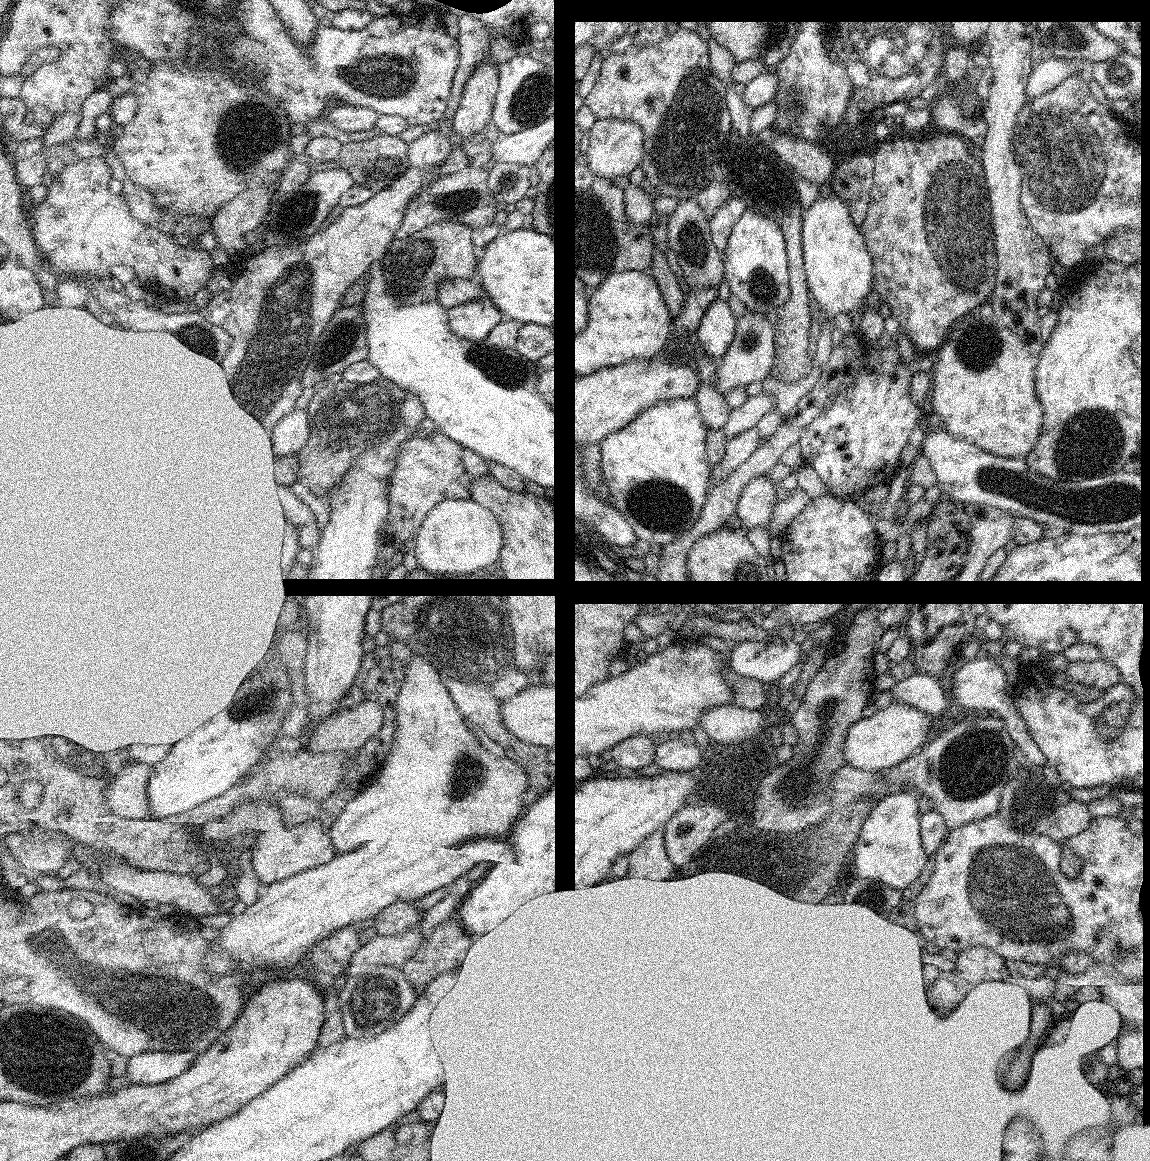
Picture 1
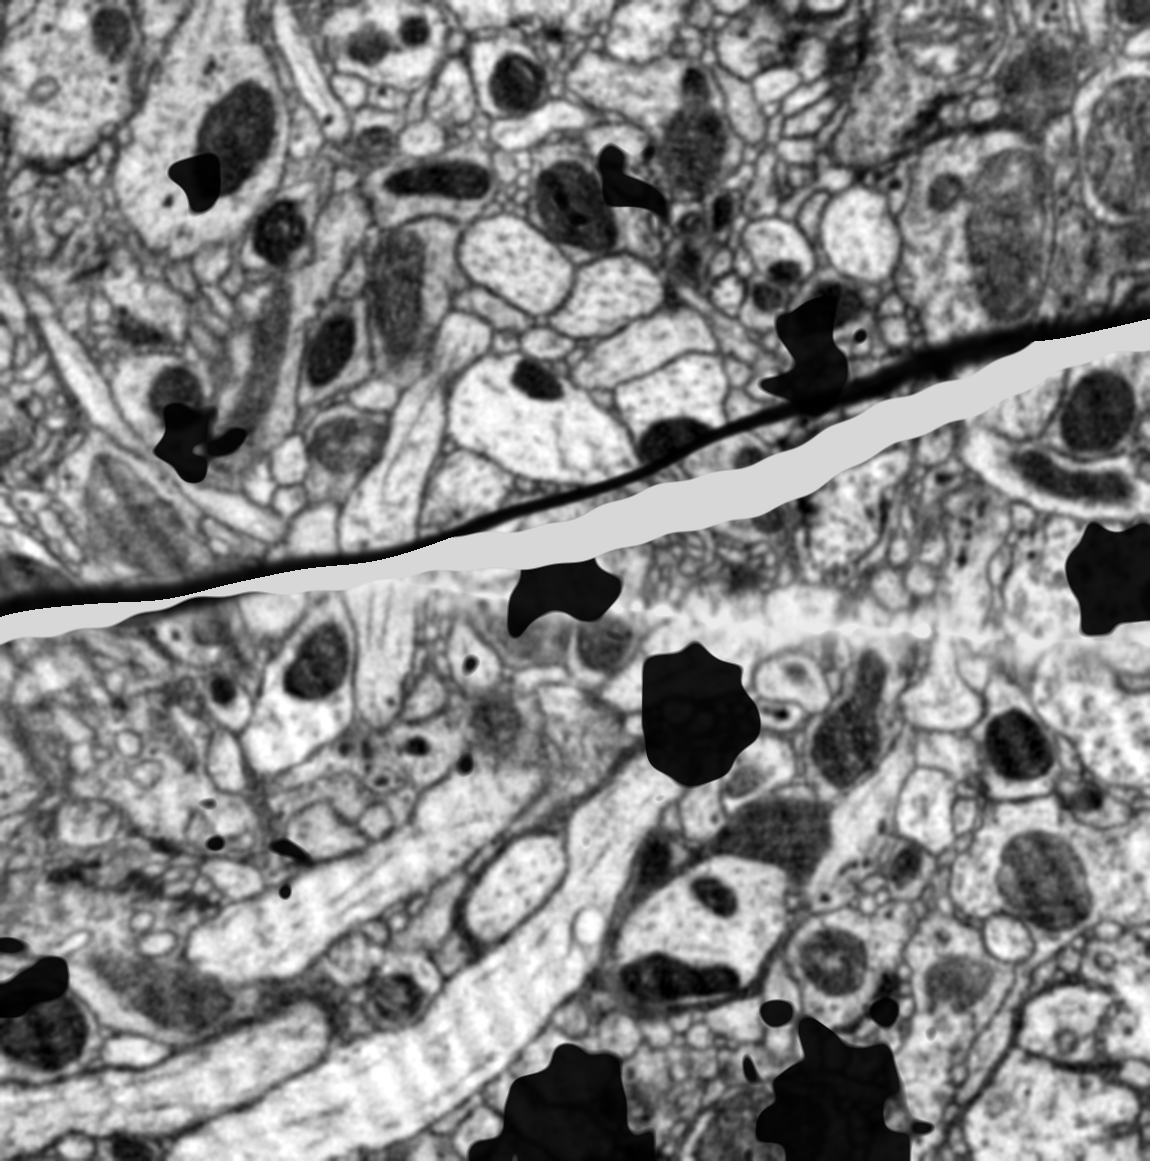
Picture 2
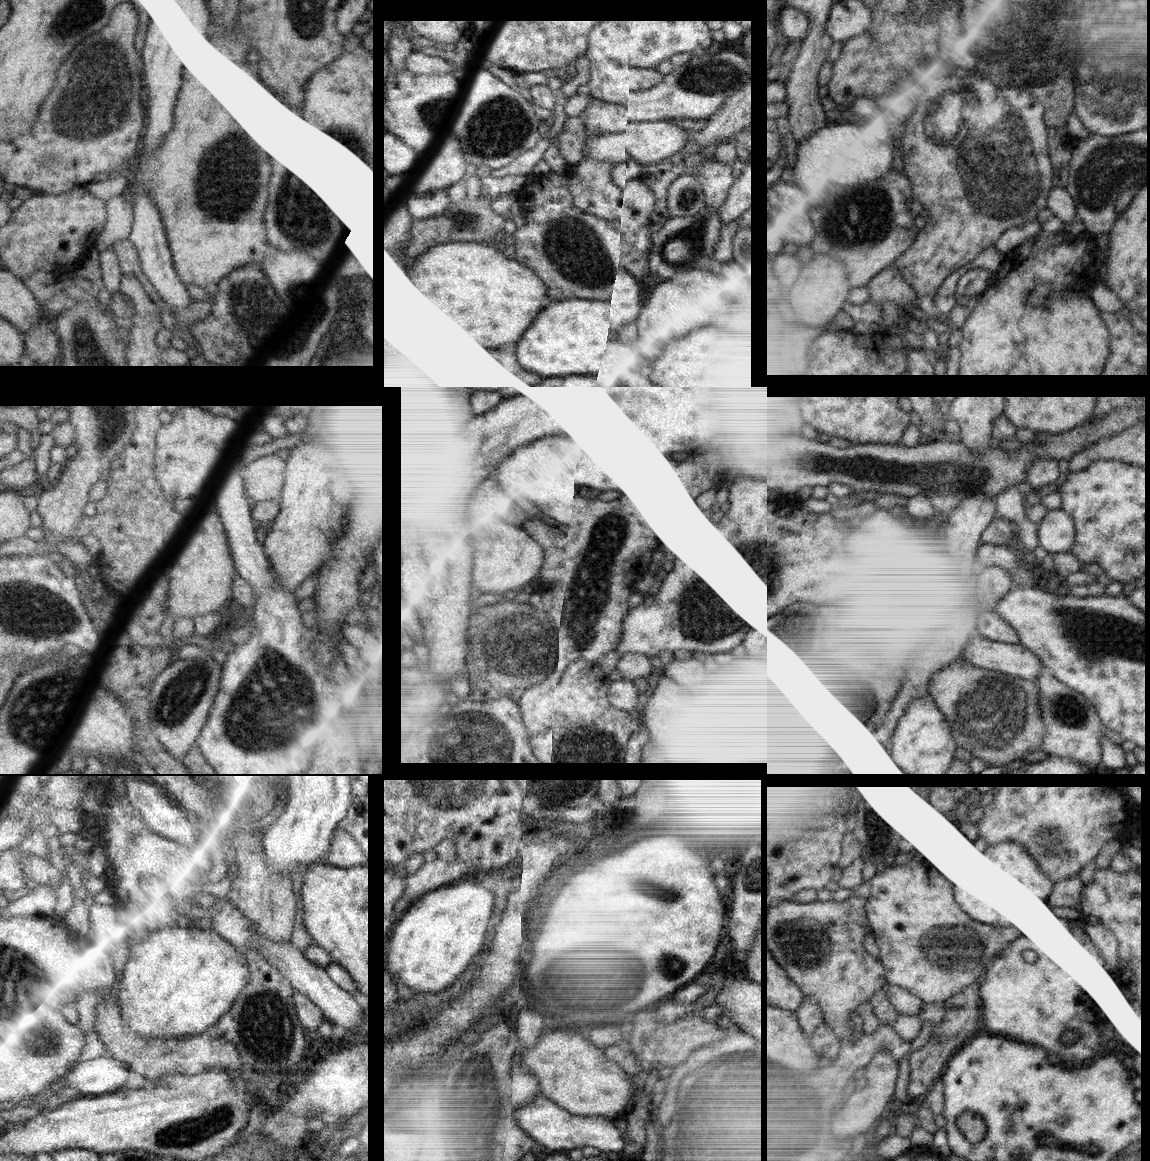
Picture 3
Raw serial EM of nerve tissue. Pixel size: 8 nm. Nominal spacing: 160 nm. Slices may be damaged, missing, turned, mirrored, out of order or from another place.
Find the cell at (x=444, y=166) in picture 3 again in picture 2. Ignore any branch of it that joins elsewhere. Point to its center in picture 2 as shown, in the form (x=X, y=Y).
(x=453, y=102)

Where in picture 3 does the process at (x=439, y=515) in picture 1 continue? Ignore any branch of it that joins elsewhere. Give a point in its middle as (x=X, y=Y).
(x=509, y=557)

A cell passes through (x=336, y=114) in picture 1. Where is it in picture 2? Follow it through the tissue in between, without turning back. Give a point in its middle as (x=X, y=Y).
(x=354, y=92)

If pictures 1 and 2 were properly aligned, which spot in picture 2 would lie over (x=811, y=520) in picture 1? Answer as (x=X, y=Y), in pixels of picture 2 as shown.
(x=814, y=424)

